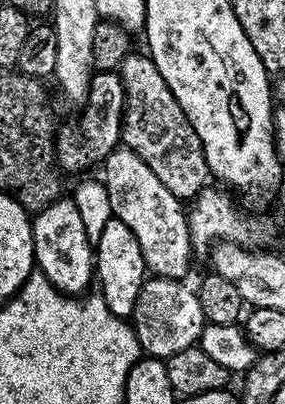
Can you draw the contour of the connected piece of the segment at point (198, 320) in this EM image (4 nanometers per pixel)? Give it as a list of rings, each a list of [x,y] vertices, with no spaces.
[[[152,276],[145,281],[141,288],[141,294],[137,298],[136,307],[130,317],[130,325],[136,331],[140,349],[147,357],[167,360],[170,356],[174,356],[174,352],[182,352],[182,348],[190,348],[199,343],[206,323],[196,290],[188,287],[188,284],[187,281],[178,278]]]

